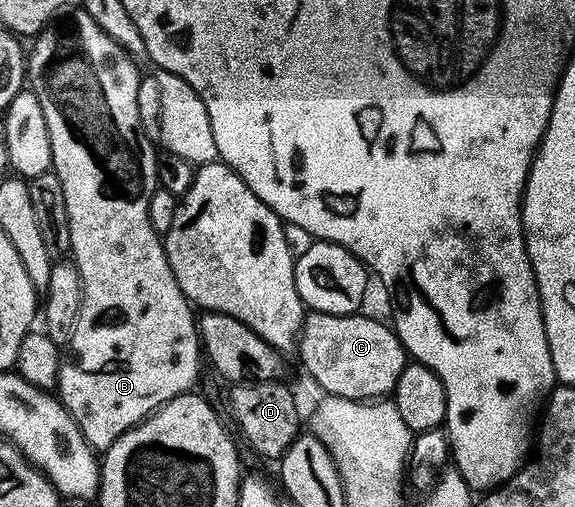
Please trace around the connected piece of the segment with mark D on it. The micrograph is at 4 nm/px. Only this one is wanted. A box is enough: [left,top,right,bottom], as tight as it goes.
[227,380,303,461]

